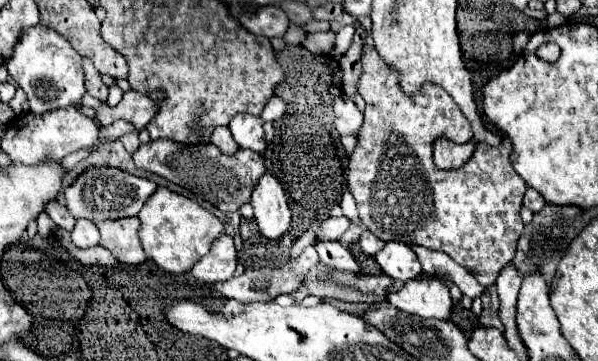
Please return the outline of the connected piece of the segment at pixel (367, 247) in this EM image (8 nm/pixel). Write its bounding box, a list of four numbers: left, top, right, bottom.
[359,230,383,256]

